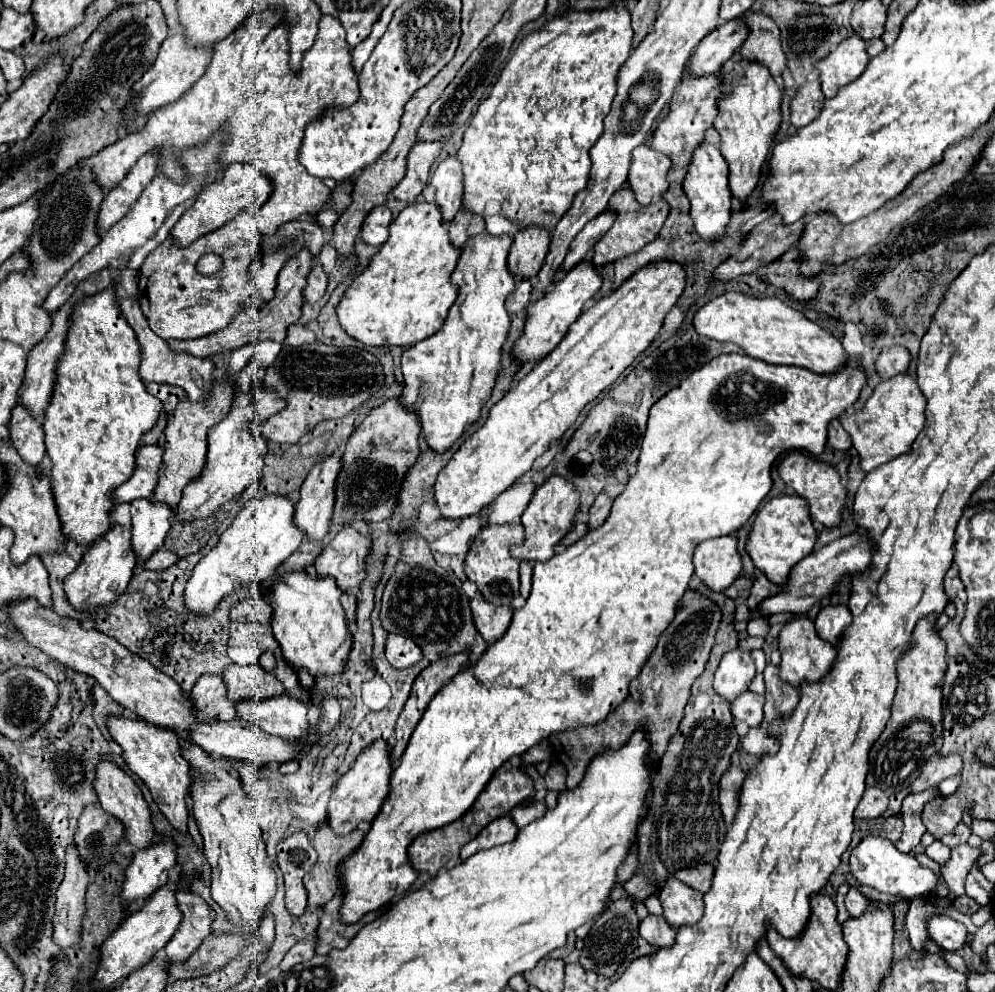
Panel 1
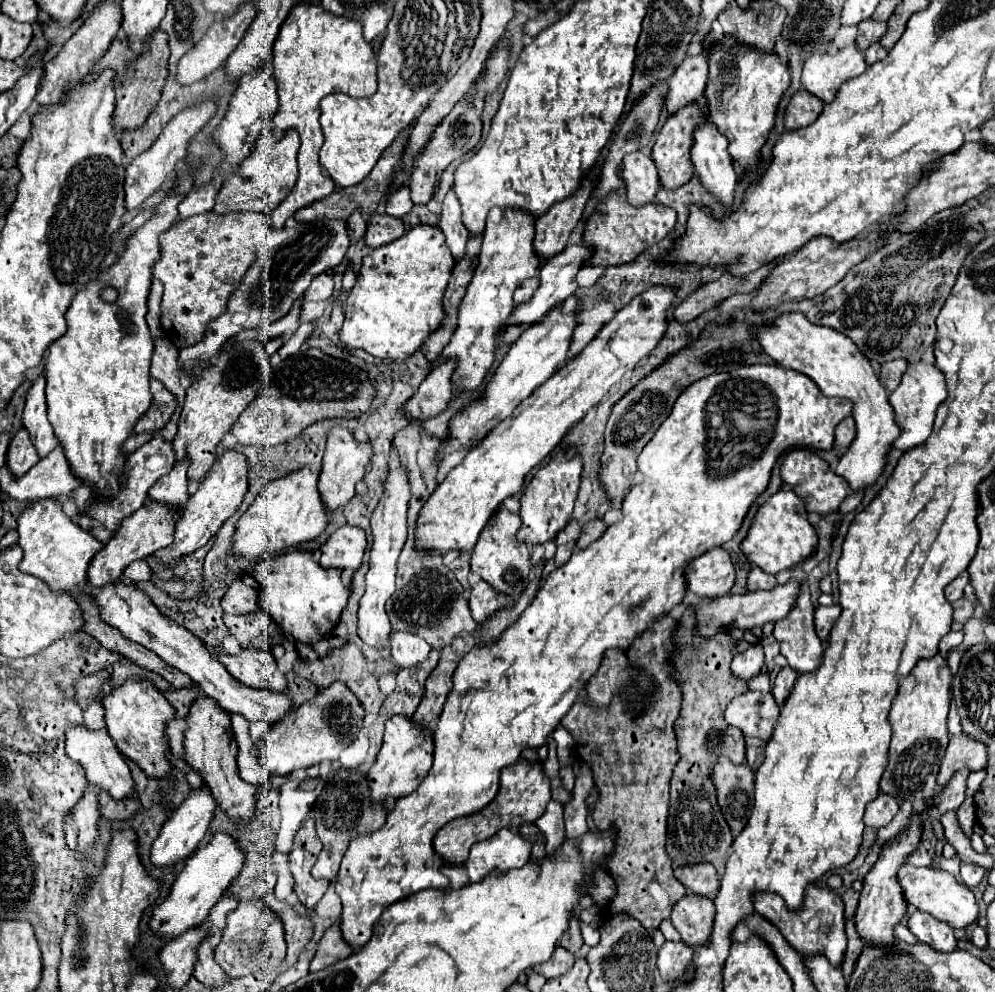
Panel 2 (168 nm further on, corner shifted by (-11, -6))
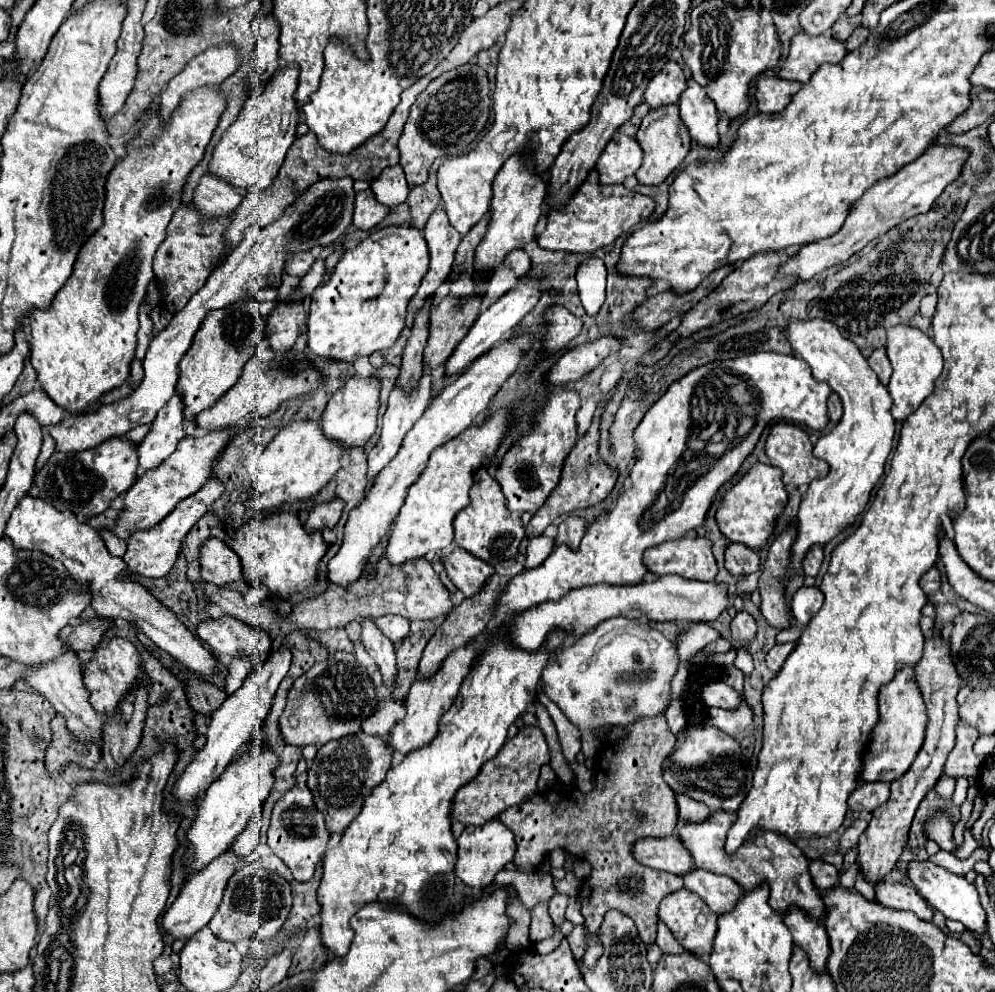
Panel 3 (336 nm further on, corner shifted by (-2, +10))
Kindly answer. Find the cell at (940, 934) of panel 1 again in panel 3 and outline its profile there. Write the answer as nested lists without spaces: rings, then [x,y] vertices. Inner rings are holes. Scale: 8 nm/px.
[[[881,882],[875,886],[877,900],[893,910],[909,910],[915,912],[919,920],[931,922],[933,920],[933,910],[931,906],[911,888],[911,884],[887,884]]]

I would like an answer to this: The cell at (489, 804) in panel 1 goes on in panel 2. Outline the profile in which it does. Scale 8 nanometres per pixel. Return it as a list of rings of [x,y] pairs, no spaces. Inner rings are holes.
[[[518,760],[512,766],[502,768],[500,774],[500,790],[496,798],[482,808],[480,812],[474,812],[470,816],[460,816],[450,820],[436,836],[434,840],[434,850],[450,864],[462,866],[468,858],[468,852],[472,844],[482,842],[490,836],[494,836],[500,828],[518,828],[528,822],[536,822],[544,812],[546,804],[550,802],[550,778],[544,774],[542,762],[534,760],[532,764],[528,760]]]

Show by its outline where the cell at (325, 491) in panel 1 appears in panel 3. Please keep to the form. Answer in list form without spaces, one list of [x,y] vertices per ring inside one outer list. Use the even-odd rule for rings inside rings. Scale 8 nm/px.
[[[353,376],[327,402],[325,412],[321,414],[321,428],[325,430],[325,436],[329,436],[329,440],[339,442],[345,450],[361,448],[375,434],[377,410],[379,410],[379,382],[373,376],[369,378]]]

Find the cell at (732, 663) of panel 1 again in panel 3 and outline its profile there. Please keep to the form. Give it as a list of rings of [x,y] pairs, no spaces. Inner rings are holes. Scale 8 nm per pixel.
[[[745,610],[737,612],[737,616],[731,620],[731,636],[735,642],[753,642],[755,640],[755,620]]]

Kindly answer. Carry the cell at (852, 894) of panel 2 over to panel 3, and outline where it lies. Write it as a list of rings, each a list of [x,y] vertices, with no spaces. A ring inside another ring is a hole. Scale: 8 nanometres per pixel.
[[[811,862],[811,876],[815,886],[825,892],[831,890],[839,884],[839,870],[833,864],[823,864],[823,862]]]

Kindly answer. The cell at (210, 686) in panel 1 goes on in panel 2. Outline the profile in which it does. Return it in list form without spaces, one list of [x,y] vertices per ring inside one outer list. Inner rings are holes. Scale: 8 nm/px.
[[[198,696],[194,706],[190,708],[190,716],[186,718],[188,730],[184,732],[184,758],[186,762],[200,770],[204,784],[214,792],[218,806],[234,820],[248,820],[254,814],[256,802],[256,788],[244,782],[238,776],[236,754],[238,746],[234,740],[234,732],[230,726],[230,716],[226,710],[218,706],[218,702],[210,700],[208,696]]]

